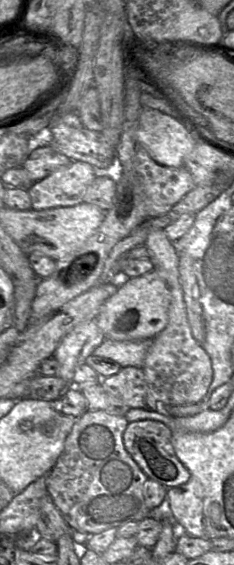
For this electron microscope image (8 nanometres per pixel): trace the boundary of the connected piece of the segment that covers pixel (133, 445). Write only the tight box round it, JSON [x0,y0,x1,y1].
[124,419,190,488]

